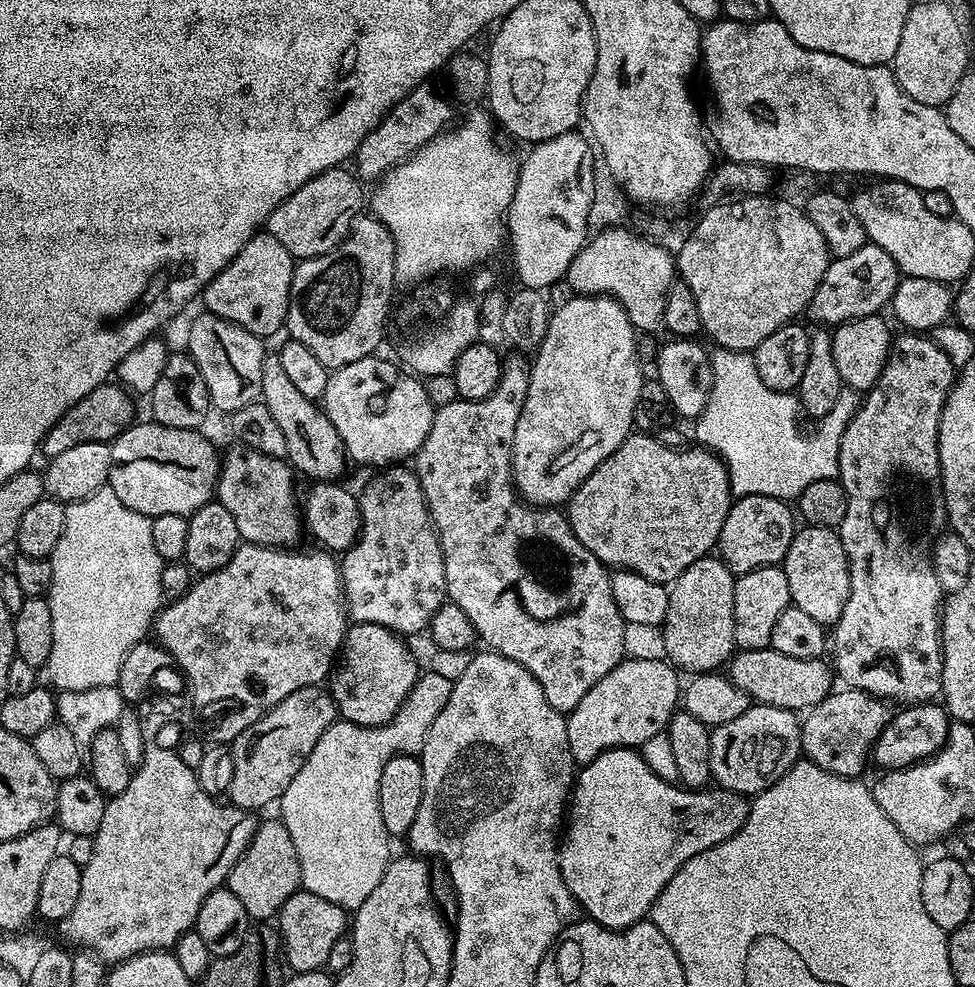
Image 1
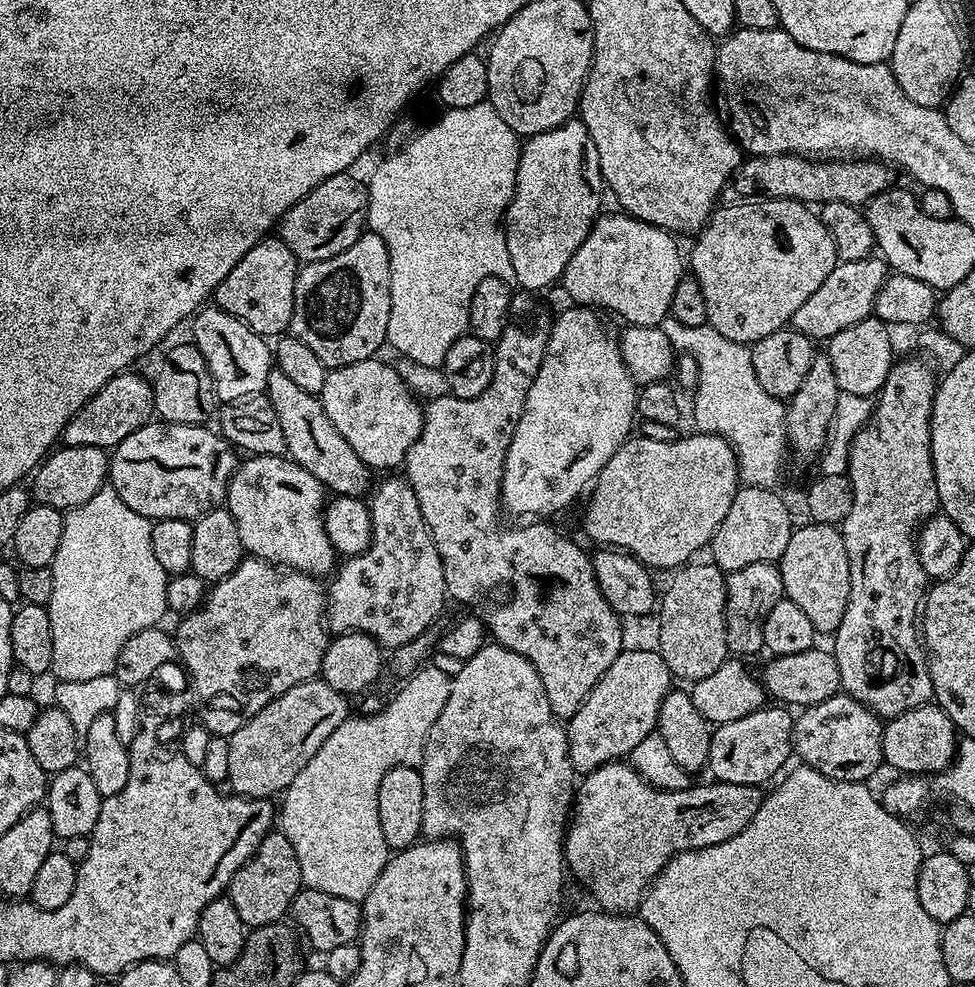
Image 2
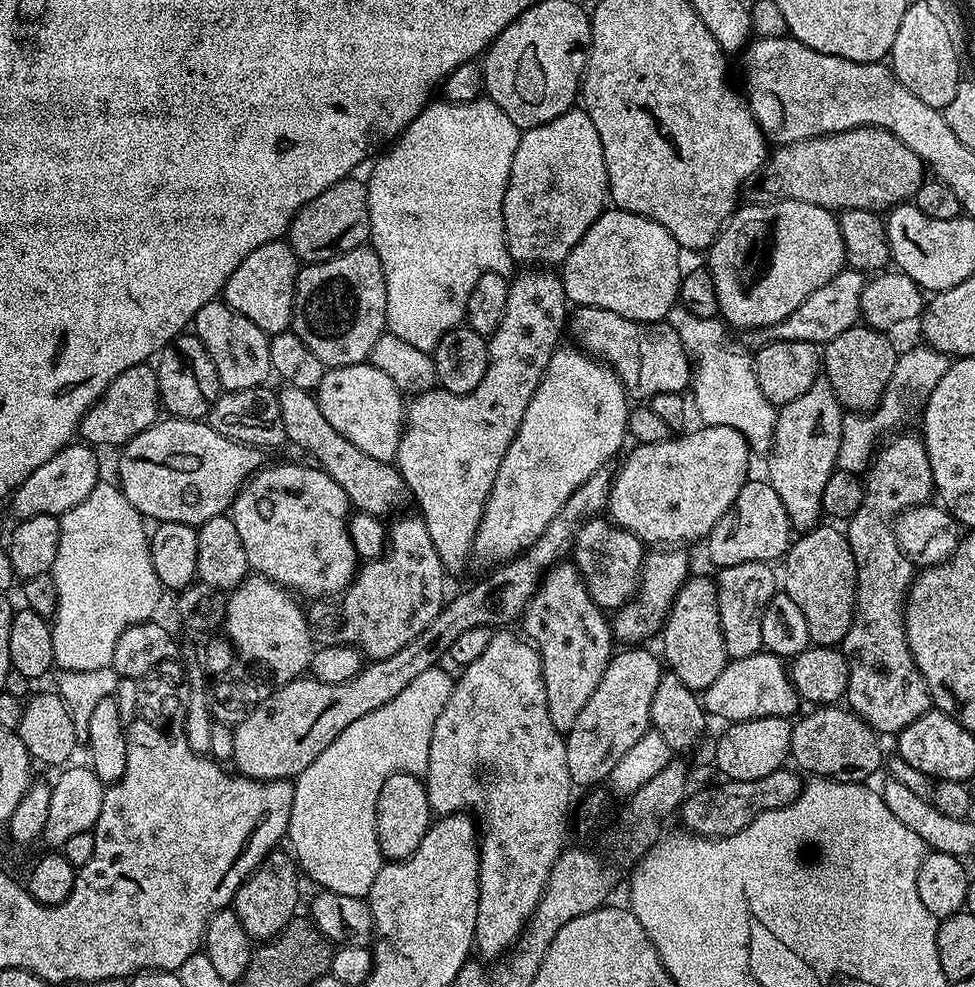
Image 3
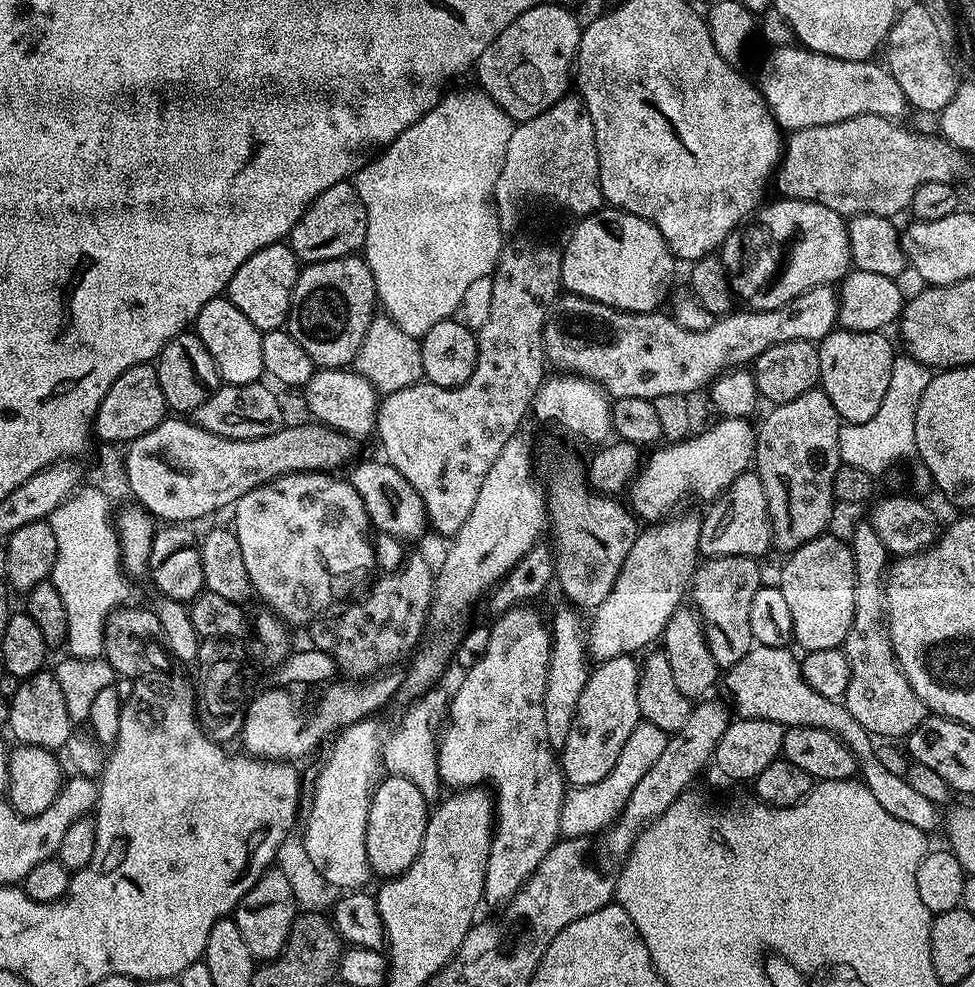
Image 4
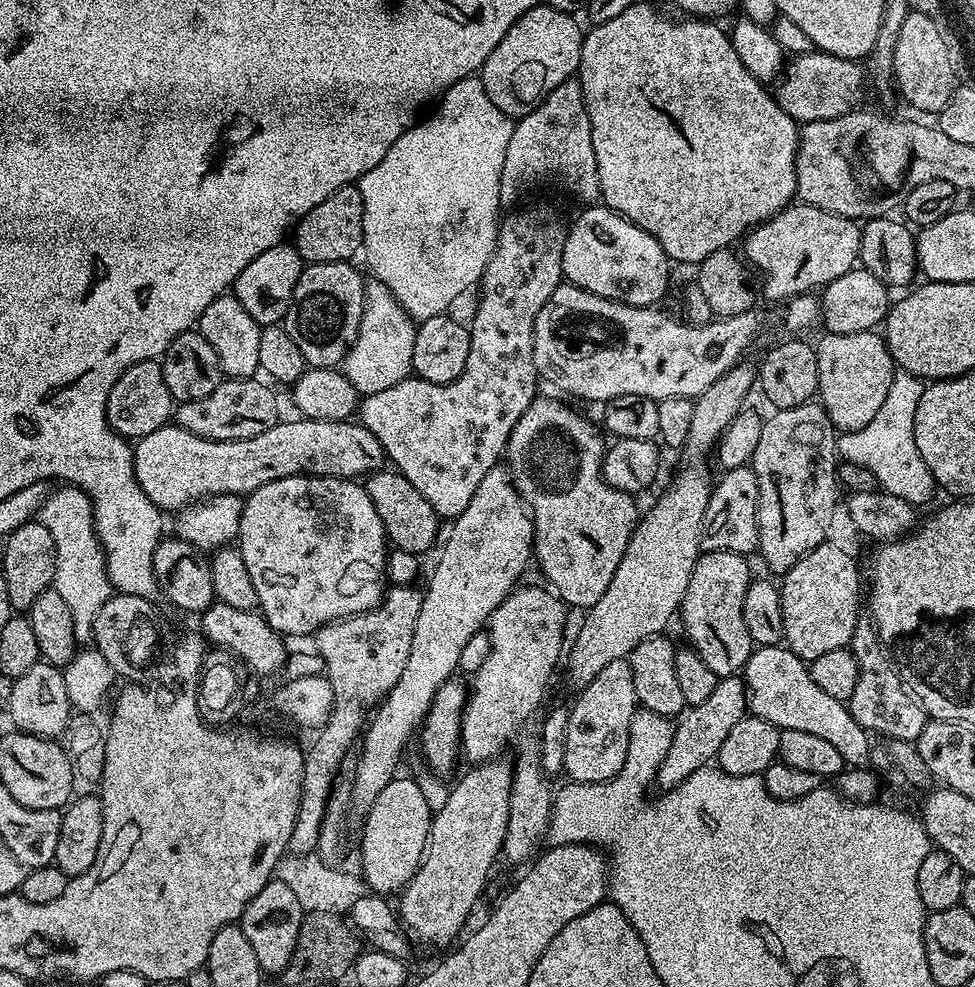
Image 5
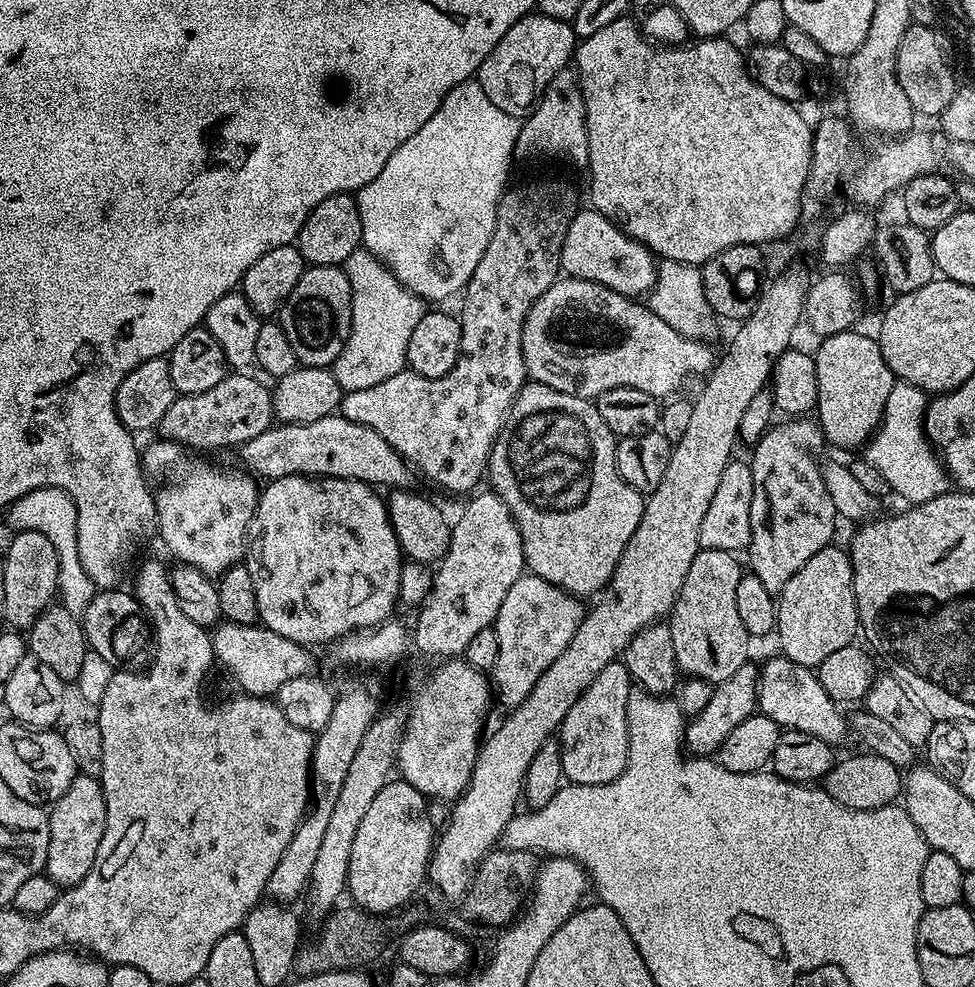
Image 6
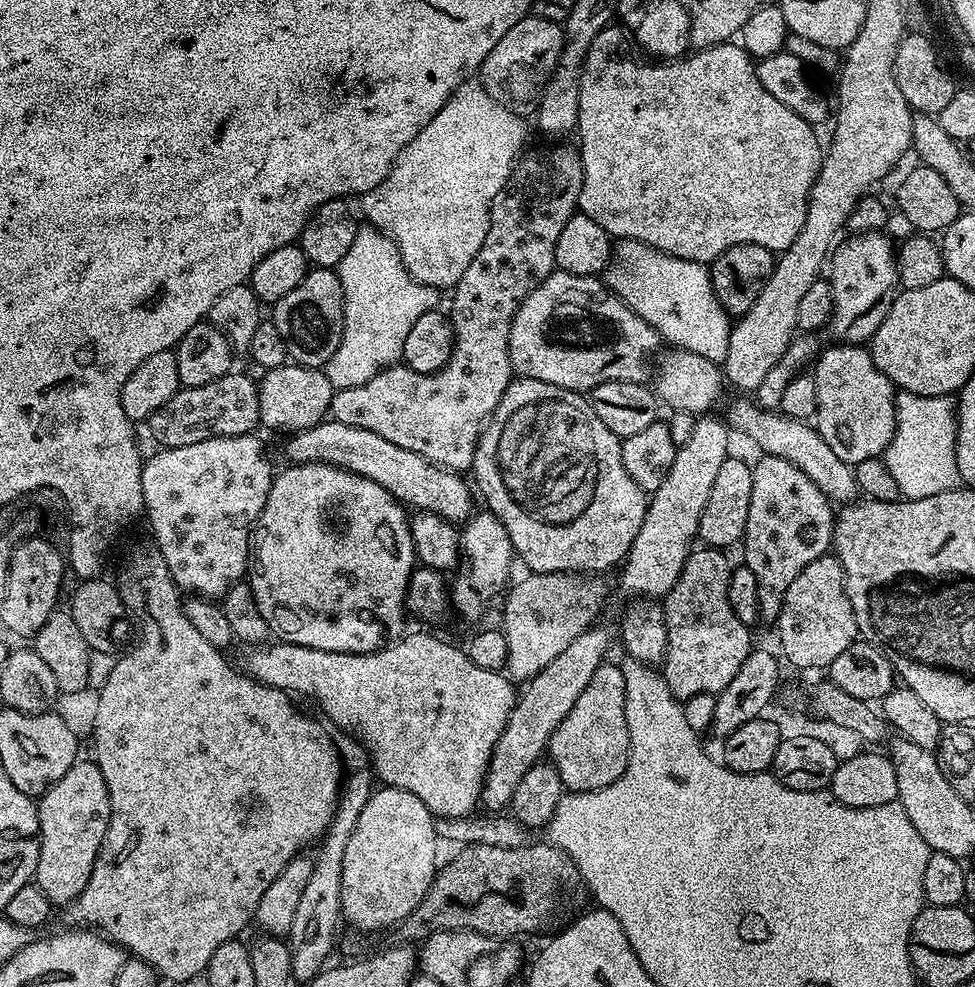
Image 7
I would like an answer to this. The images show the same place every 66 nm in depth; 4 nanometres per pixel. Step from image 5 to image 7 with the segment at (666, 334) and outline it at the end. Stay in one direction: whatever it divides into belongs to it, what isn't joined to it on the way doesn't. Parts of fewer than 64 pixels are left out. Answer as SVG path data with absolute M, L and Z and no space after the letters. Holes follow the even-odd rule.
M553 270L518 306L510 326L510 362L513 373L529 376L538 382L550 382L571 392L591 393L602 382L629 380L635 384L645 383L650 368L644 365L647 356L657 355L656 347L662 337L634 310L630 310L615 292L606 287L603 279L596 276L579 276Z

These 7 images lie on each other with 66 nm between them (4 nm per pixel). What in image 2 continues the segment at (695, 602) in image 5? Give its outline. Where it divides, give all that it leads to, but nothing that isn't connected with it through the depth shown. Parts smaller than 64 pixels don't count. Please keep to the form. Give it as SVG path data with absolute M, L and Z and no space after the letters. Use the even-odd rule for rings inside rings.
M754 562L754 566L742 566L726 576L726 642L729 653L740 658L752 656L764 648L764 623L766 614L774 610L779 600L785 599L782 574L775 563Z

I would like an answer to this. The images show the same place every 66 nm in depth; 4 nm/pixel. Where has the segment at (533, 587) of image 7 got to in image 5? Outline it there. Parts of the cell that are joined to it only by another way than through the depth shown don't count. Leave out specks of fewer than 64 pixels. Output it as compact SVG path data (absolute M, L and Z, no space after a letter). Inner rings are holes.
M517 587L494 610L492 619L486 625L490 638L490 654L485 664L470 676L472 688L470 684L464 704L464 717L460 723L460 746L463 759L465 756L466 759L472 760L468 762L473 765L497 759L503 753L500 751L519 734L520 727L539 710L540 703L544 700L544 691L548 688L548 679L552 676L552 667L562 660L562 649L565 647L564 601L547 587L524 587Z

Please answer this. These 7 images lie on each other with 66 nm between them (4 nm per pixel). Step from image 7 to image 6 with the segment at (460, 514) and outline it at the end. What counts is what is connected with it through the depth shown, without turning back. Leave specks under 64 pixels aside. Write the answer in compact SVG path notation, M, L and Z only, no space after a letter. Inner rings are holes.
M333 414L318 418L318 422L309 424L277 423L266 429L258 438L241 444L238 449L239 463L257 478L271 482L283 476L307 476L319 478L333 476L343 480L357 480L363 484L379 486L384 490L408 490L413 487L413 469L370 426L350 422L346 417Z

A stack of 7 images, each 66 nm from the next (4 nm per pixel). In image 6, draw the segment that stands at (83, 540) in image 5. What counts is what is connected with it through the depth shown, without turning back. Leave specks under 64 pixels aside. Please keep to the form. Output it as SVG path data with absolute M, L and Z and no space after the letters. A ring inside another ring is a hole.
M35 488L9 504L3 516L9 533L41 532L46 534L46 538L50 538L54 550L58 550L59 599L66 610L77 614L84 613L98 589L86 574L86 570L82 570L78 552L78 510L70 494L66 494L66 490L61 488Z

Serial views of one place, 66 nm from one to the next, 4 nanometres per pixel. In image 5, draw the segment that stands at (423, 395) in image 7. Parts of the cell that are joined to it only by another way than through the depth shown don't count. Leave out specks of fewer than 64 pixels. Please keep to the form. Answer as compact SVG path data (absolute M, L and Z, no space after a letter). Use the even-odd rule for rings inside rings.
M524 208L521 212L510 213L509 216L507 213L500 221L500 228L496 232L496 249L478 285L480 301L476 304L476 313L472 316L472 324L470 323L470 355L466 360L466 370L462 370L460 377L449 384L435 384L419 378L409 378L398 382L398 386L390 386L390 390L378 390L378 394L370 394L359 401L359 423L368 428L370 434L374 434L374 438L378 438L391 467L404 475L406 482L410 482L410 486L414 486L414 490L418 490L418 494L422 494L422 498L426 498L426 502L430 502L430 506L434 506L436 515L441 518L460 516L462 510L466 510L466 506L470 506L470 498L474 498L474 490L478 490L478 482L482 482L482 478L486 478L486 474L492 467L501 463L508 446L508 435L514 430L518 418L522 418L522 414L530 406L530 402L538 395L538 389L536 389L538 377L534 364L534 322L538 318L538 310L542 310L542 306L546 306L550 294L554 294L556 287L562 283L564 275L562 250L567 237L566 224L560 221L559 214L552 208Z

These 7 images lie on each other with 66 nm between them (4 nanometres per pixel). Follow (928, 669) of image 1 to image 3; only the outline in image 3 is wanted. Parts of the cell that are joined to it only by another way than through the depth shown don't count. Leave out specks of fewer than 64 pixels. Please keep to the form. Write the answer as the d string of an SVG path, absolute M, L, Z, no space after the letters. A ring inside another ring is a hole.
M893 435L887 441L889 444L873 455L863 477L862 506L858 506L858 510L846 524L846 535L856 563L856 609L852 612L850 630L842 641L842 651L848 657L846 704L877 734L900 733L906 726L910 726L910 722L929 712L933 707L932 700L934 701L933 693L929 692L928 683L922 678L904 637L904 605L908 587L914 579L914 565L898 546L893 528L894 521L901 512L917 504L929 503L933 499L932 471L923 439L919 435L900 435Z

